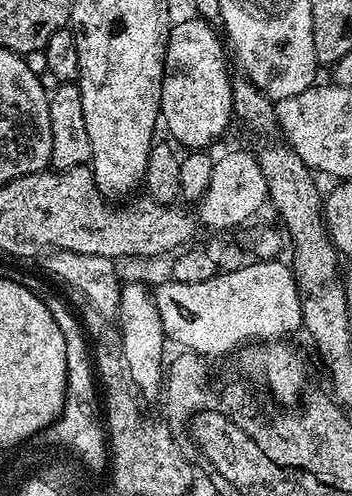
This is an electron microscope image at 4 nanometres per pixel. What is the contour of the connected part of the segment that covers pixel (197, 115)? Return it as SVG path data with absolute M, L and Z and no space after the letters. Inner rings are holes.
M201 18L184 20L173 23L172 33L168 39L168 49L164 55L164 81L162 82L162 94L160 95L160 115L162 124L168 127L171 139L177 145L185 144L188 150L204 150L212 144L228 128L228 123L233 123L232 111L232 82L233 73L228 73L228 60L224 57L226 44L221 33L216 32L209 21Z

